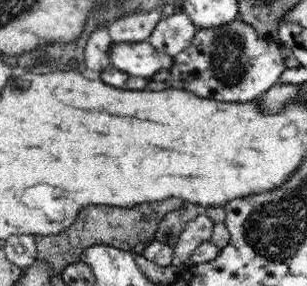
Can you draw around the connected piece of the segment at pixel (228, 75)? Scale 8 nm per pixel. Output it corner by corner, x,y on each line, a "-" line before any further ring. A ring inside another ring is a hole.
241,19
208,29
196,27
190,45
173,56
173,60
172,67
146,79
146,89
186,90
203,99
247,103
266,93
286,69
280,44
260,38
254,27
-
202,81
210,85
202,85

